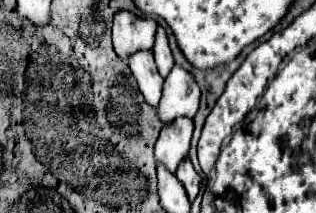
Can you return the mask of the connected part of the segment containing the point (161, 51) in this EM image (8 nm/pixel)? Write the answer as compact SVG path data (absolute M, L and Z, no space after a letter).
M163 27L157 29L157 41L155 41L155 47L153 47L153 55L155 55L155 63L159 67L159 75L167 77L175 63L173 63L173 55L171 55L167 35L165 35Z

